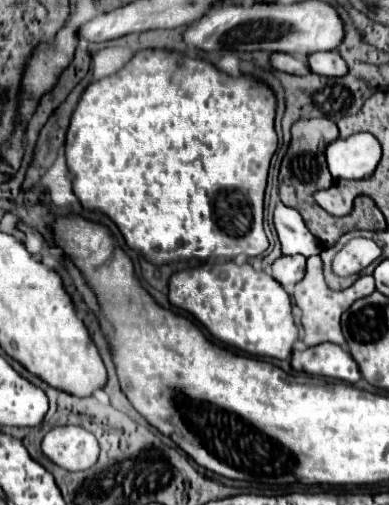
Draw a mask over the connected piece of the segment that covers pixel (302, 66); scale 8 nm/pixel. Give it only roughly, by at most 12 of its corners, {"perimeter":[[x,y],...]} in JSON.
{"perimeter":[[271,54],[273,68],[299,74],[311,74],[305,58],[291,54]]}

